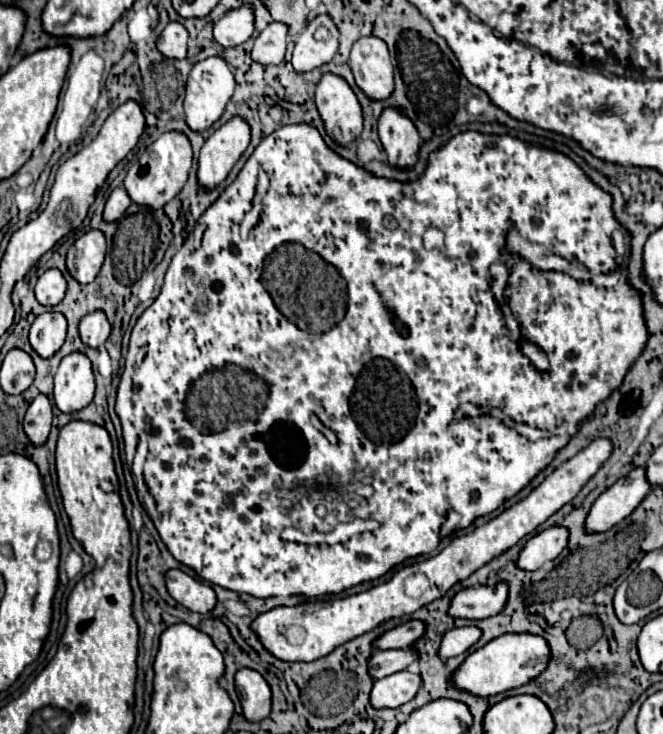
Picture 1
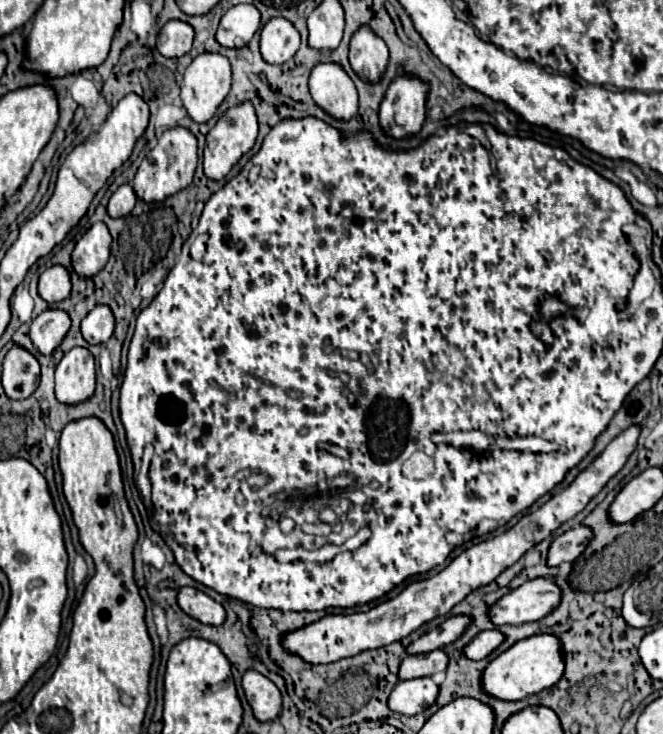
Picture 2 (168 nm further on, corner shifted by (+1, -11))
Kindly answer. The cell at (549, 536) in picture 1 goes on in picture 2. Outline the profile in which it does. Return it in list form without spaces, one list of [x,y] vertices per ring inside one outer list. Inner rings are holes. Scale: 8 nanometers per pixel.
[[[578,524],[576,528],[556,536],[548,552],[548,566],[560,566],[562,562],[574,562],[592,540],[592,528]]]

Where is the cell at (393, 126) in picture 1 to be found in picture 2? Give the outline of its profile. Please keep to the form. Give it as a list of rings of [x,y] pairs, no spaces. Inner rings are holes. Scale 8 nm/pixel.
[[[396,76],[380,104],[380,126],[394,138],[416,134],[426,118],[426,84],[416,76]]]

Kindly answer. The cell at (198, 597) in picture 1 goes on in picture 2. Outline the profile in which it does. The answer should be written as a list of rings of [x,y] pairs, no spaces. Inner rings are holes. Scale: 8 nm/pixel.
[[[182,588],[178,592],[178,604],[188,616],[200,620],[202,624],[220,626],[226,620],[226,610],[222,608],[222,604],[196,588]]]

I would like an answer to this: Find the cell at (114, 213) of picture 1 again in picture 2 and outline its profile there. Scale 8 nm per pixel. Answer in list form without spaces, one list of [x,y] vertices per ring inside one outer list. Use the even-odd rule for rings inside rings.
[[[122,184],[112,196],[110,196],[110,202],[108,202],[108,214],[112,218],[120,218],[120,216],[126,216],[132,212],[134,204],[138,202],[138,196],[134,192],[134,188],[130,184]]]

